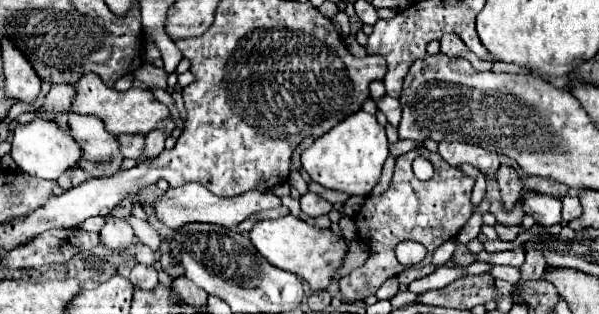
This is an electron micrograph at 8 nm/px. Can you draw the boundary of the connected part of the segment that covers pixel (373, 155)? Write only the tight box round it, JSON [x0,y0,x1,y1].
[301,110,389,196]

